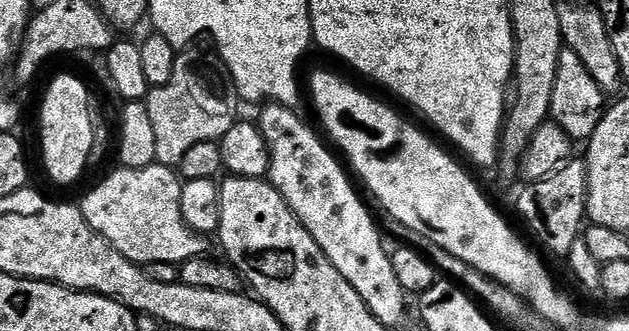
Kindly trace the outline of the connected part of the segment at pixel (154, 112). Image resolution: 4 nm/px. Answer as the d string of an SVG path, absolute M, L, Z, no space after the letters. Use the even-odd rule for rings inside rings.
M193 46L188 50L178 51L175 70L171 74L170 80L163 86L152 89L144 101L151 114L151 130L155 130L157 163L168 168L181 165L183 154L187 154L187 150L191 150L191 146L199 146L199 142L220 141L221 136L227 134L227 130L231 130L231 126L239 116L237 89L229 79L229 73L225 71L225 63L221 61L221 57L217 55L216 51L204 52L203 49L197 47Z

